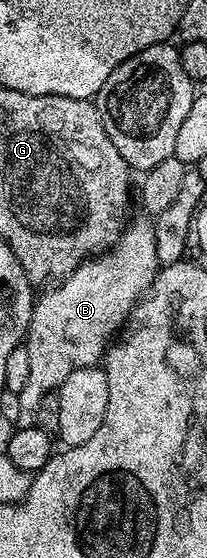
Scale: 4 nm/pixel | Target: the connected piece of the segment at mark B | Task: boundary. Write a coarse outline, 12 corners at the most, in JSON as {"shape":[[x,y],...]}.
{"shape":[[148,216],[36,298],[20,424],[102,364],[159,268]]}

